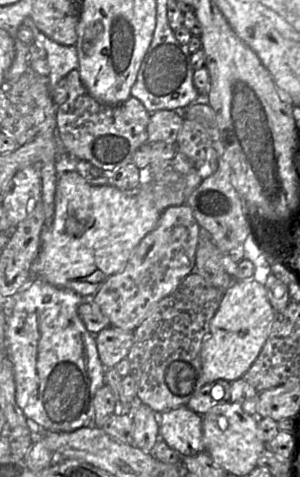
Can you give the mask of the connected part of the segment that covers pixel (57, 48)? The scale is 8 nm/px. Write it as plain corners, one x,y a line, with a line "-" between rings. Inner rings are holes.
26,17
23,25
27,26
34,35
34,42
40,44
46,51
50,73
48,75
50,96
57,83
73,69
79,68
77,48
75,45
65,46
55,42
41,32
30,17

